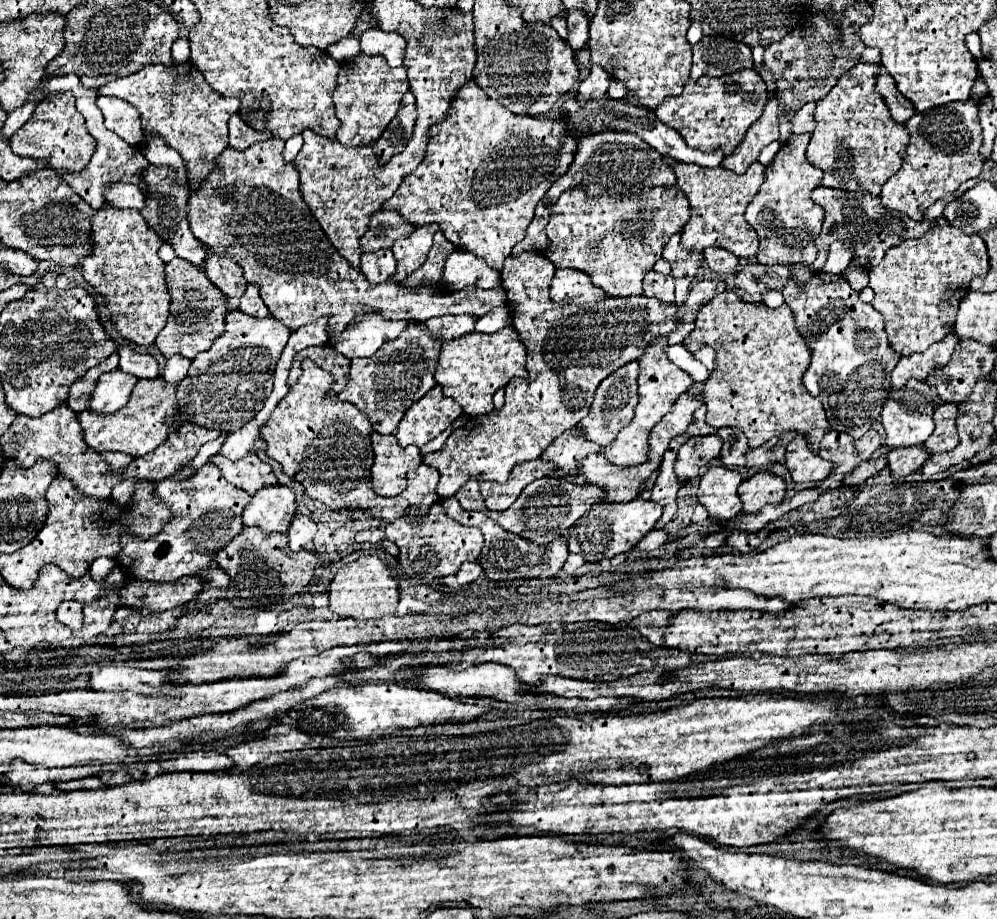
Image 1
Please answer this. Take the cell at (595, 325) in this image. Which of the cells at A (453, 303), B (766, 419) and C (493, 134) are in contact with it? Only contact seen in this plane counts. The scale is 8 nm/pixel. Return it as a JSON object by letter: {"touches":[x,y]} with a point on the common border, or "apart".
{"A":{"touches":[506,293]},"B":{"touches":[706,303]},"C":{"touches":[504,261]}}

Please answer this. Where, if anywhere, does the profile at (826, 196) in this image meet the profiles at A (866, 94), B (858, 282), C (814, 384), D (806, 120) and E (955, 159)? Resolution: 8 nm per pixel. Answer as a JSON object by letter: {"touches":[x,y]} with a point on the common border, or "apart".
{"A":{"touches":[850,190]},"B":{"touches":[859,266]},"C":{"touches":[812,271]},"D":"apart","E":{"touches":[906,213]}}

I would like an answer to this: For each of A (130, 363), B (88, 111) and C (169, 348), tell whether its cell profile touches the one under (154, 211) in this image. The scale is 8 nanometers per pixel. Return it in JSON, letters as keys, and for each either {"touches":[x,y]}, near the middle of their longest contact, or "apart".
{"A":"apart","B":{"touches":[142,177]},"C":{"touches":[188,261]}}

